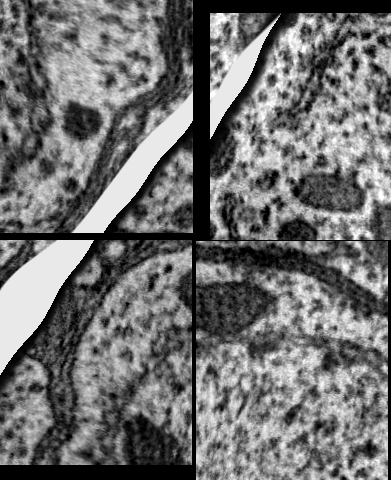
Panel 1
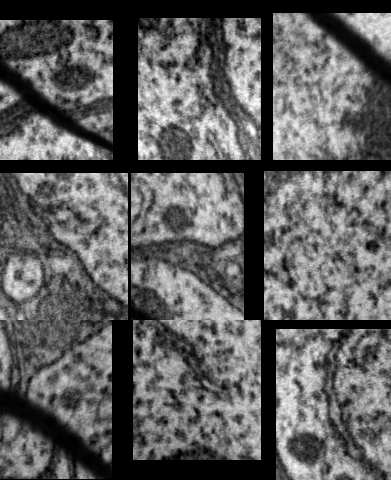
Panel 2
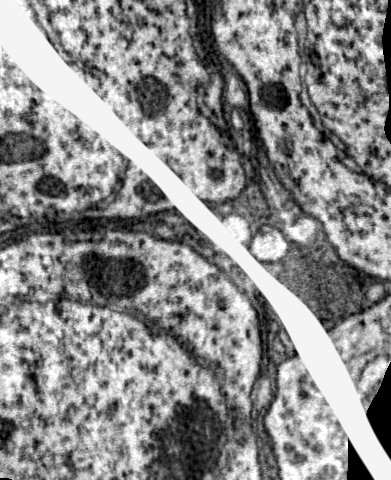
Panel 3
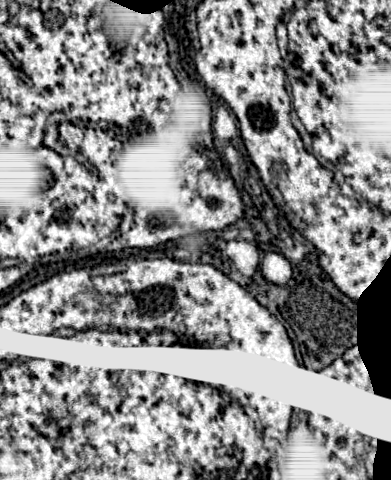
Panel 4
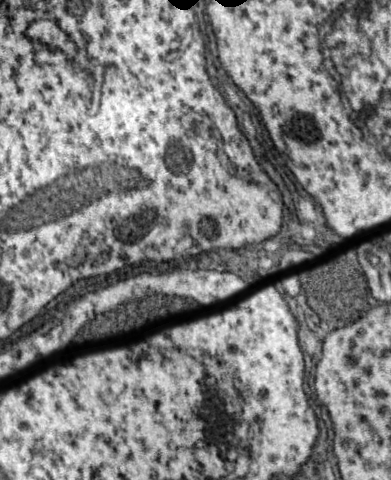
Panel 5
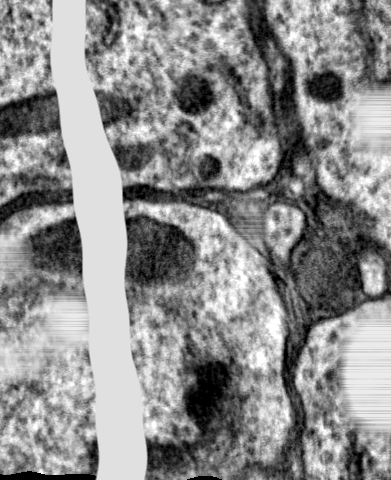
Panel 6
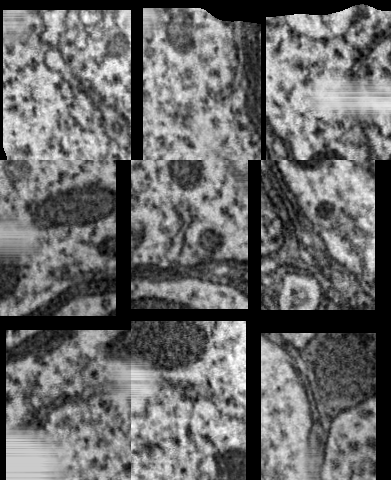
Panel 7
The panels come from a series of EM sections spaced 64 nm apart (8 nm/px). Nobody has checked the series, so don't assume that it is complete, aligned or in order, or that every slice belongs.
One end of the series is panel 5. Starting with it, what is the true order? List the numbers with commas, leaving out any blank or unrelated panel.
5, 6, 7, 2, 1, 3, 4

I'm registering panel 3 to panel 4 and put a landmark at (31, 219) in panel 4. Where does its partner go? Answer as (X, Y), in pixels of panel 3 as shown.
(12, 182)

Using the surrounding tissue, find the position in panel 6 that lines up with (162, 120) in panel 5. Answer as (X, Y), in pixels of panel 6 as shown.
(184, 60)

